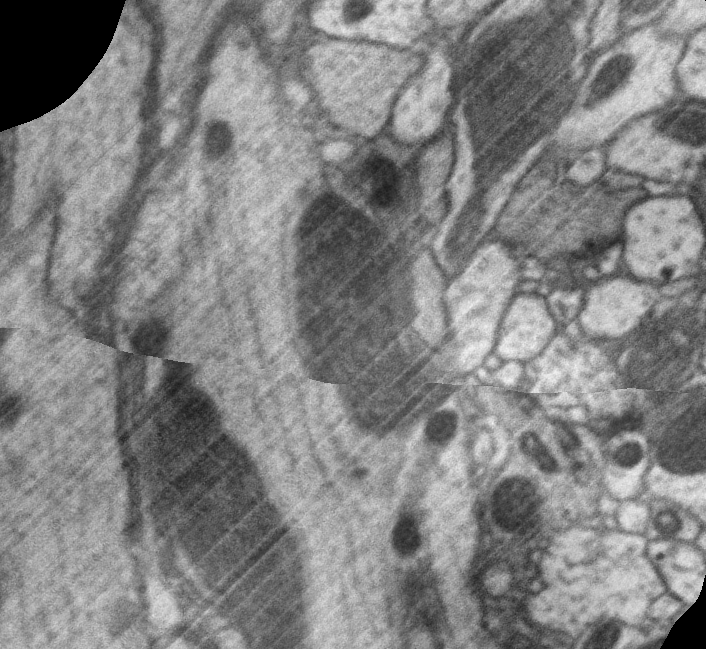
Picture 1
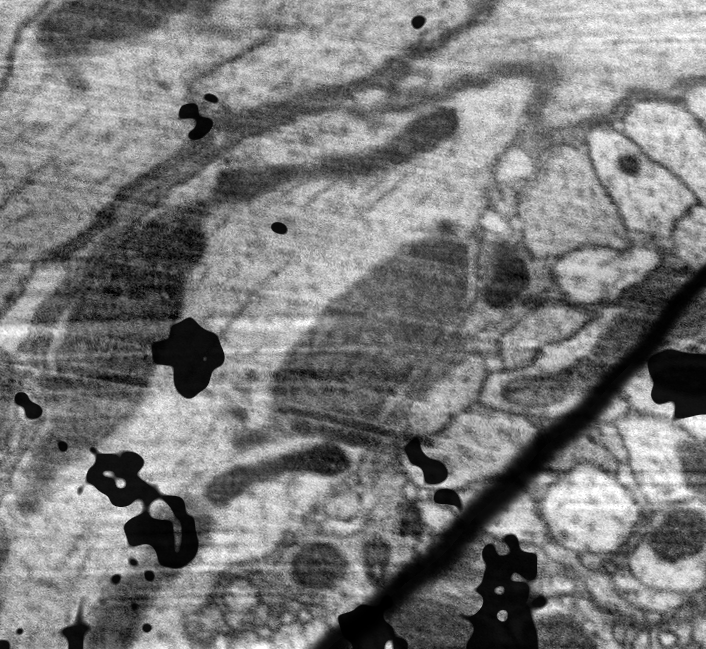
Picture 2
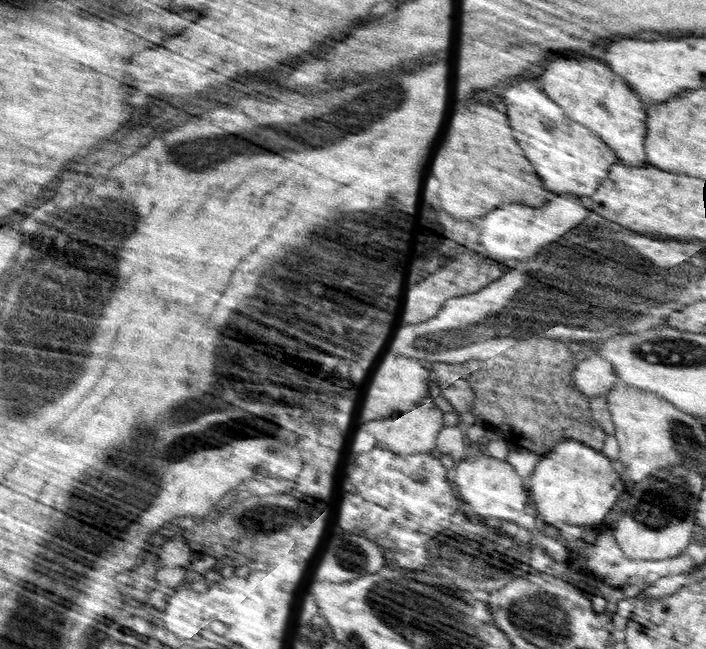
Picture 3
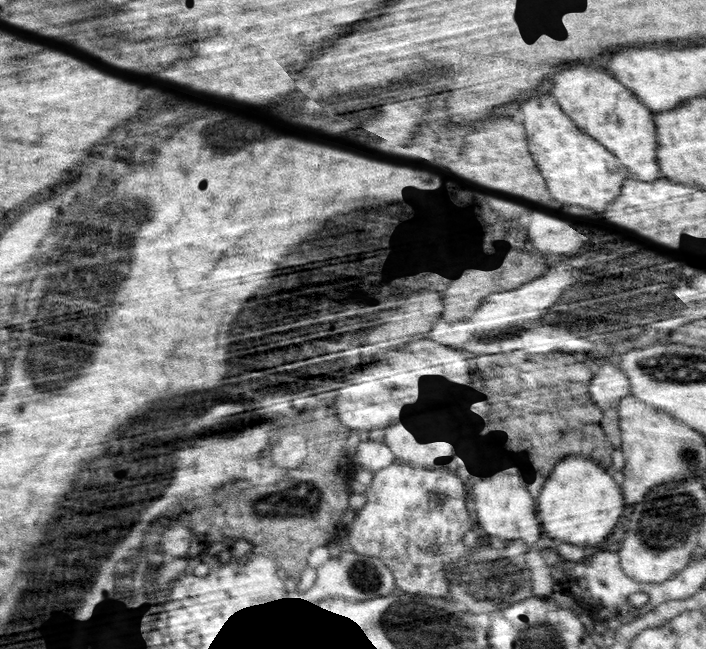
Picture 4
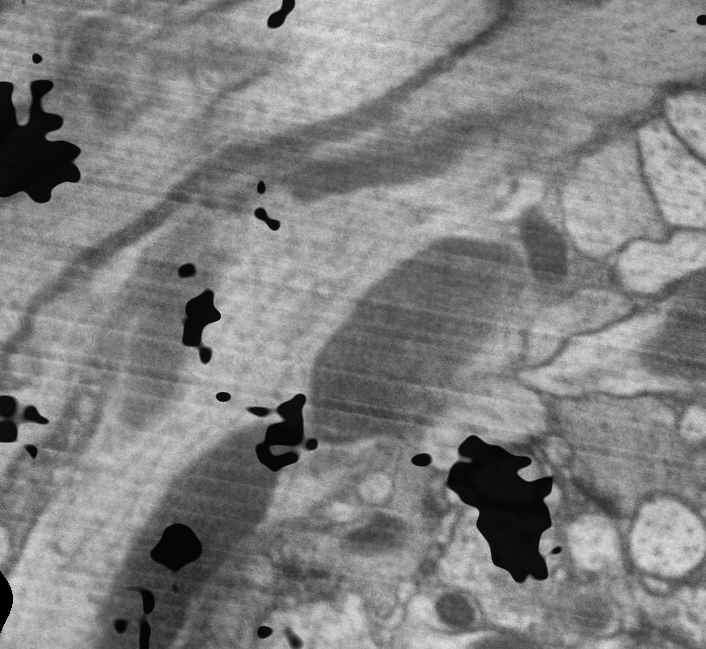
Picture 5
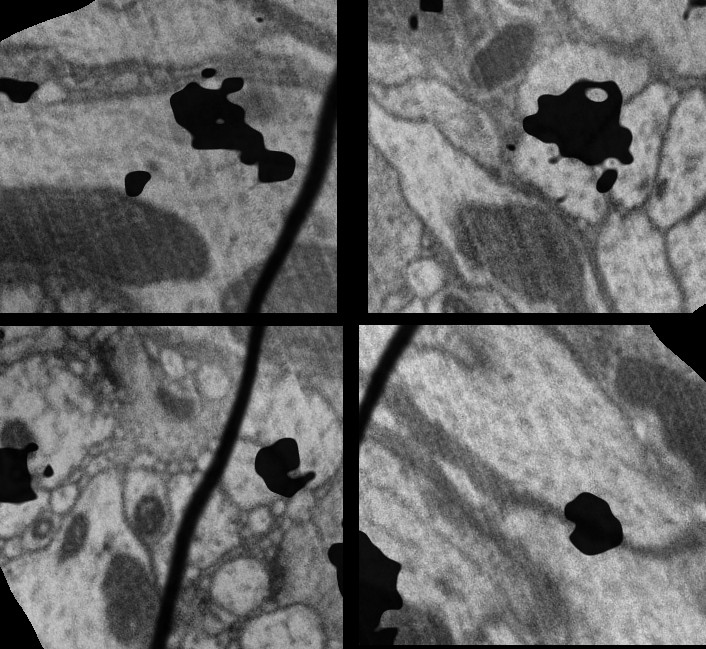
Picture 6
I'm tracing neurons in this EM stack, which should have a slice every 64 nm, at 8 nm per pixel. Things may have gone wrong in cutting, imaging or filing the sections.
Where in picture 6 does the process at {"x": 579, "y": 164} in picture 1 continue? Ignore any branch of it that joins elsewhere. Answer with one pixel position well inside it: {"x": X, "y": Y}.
{"x": 424, "y": 278}

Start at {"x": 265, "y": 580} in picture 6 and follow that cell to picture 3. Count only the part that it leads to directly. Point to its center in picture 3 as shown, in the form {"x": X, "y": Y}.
{"x": 489, "y": 486}

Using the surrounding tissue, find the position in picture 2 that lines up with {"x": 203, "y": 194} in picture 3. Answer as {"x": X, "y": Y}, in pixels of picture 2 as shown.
{"x": 261, "y": 224}

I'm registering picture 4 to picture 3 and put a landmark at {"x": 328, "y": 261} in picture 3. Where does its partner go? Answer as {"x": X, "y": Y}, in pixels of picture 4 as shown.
{"x": 346, "y": 252}

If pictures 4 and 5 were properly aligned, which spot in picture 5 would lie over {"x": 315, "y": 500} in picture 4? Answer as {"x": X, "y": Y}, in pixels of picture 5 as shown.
{"x": 403, "y": 538}

